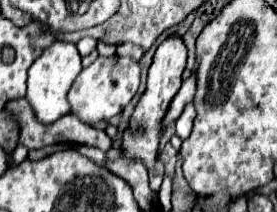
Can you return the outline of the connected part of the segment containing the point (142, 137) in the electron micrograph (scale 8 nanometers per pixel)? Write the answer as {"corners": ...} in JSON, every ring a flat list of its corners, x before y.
{"corners":[[174,35,166,41,162,41,154,55,154,61,150,65,150,71,148,71,148,87,142,93,142,97,138,99,128,127,120,133,120,149,122,149,124,157,138,159,146,165,148,177,150,177,150,189,154,189,154,191,160,189,160,183,164,177,164,165,158,157,158,143,160,143,160,135,164,131,164,127,160,127,160,121,164,119,164,113,168,111,172,97,180,89,184,67,186,67,186,47,184,47,182,39]]}

